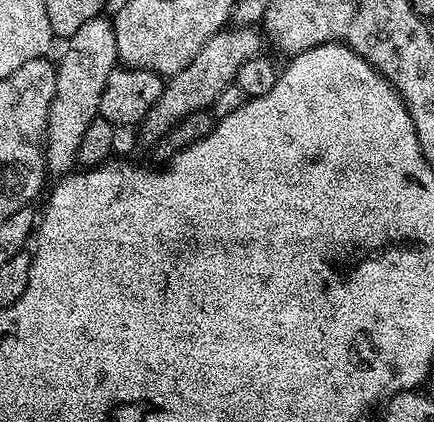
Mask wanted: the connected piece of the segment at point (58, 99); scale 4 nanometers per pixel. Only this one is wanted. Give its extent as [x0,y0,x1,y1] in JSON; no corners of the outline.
[45,16,119,175]

